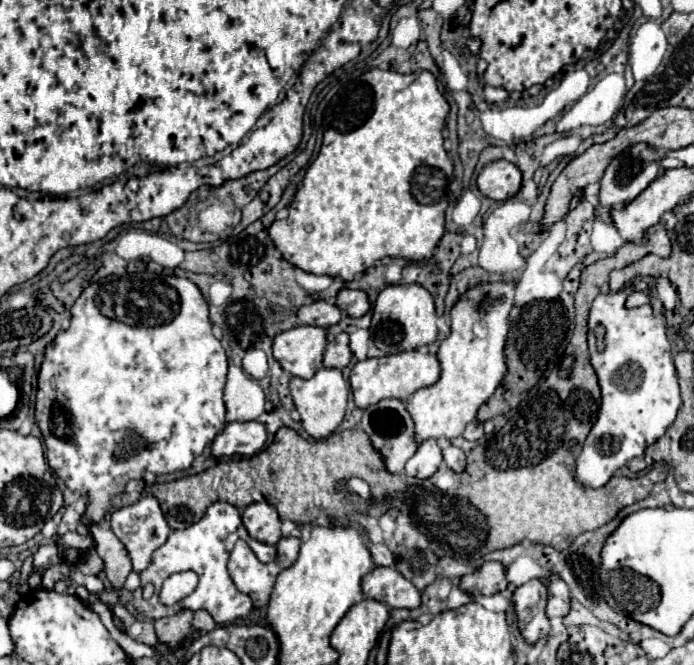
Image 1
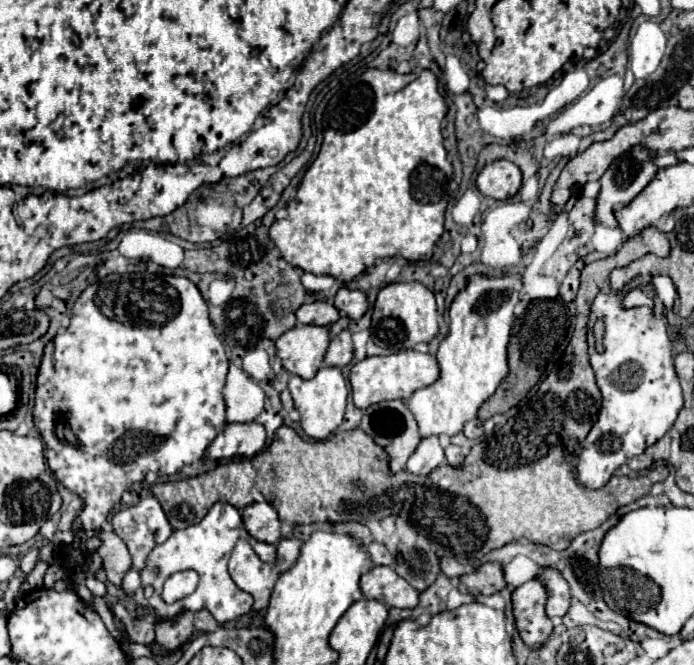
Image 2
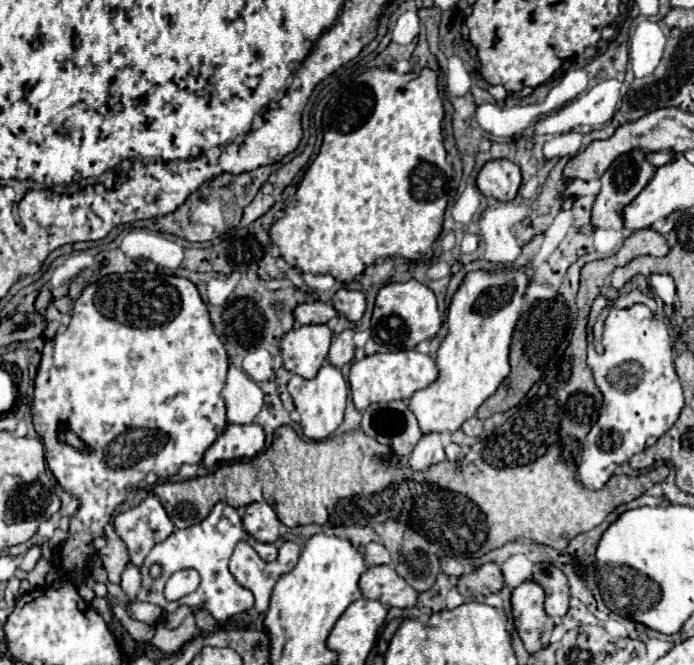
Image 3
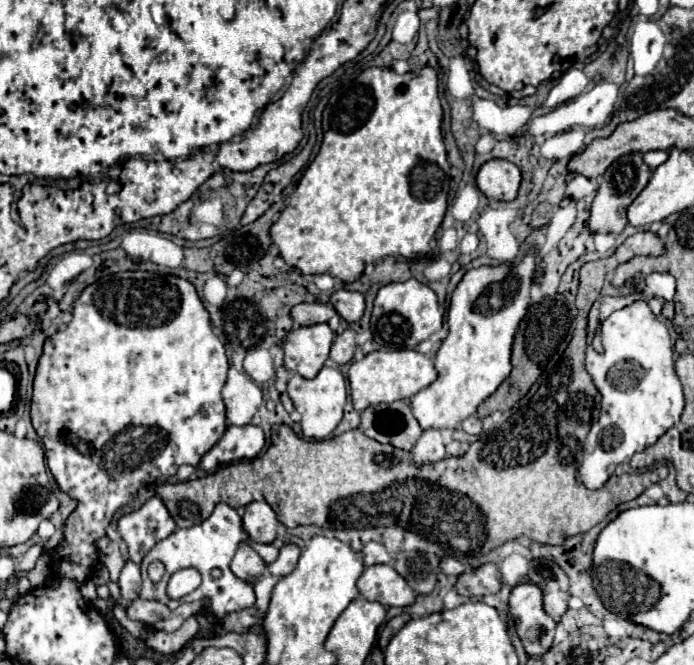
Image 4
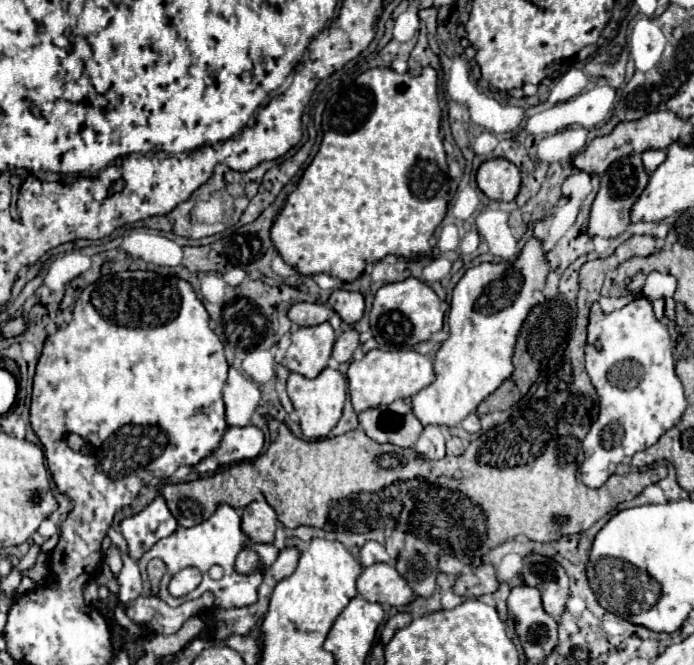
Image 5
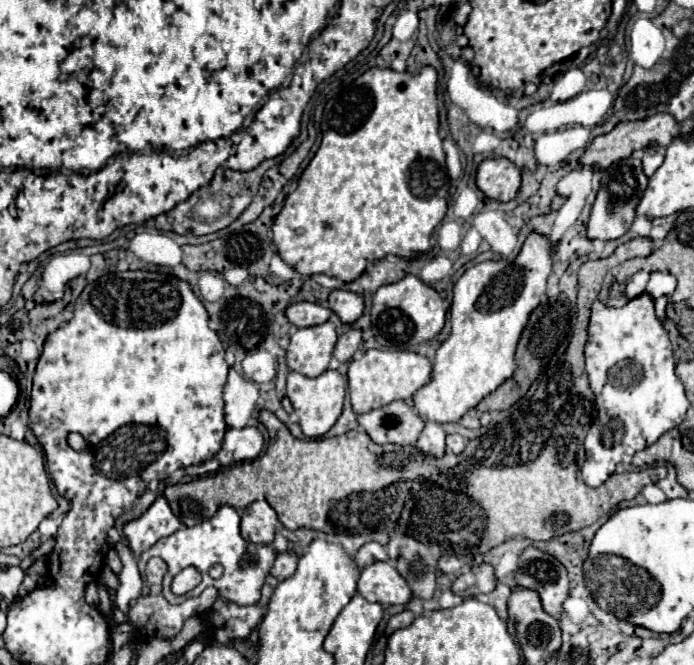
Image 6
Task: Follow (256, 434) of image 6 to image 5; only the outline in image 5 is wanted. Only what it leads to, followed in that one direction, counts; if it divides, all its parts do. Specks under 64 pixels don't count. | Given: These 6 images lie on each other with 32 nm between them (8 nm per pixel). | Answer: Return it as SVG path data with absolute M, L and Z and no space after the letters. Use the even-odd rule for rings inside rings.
M230 426L220 442L220 448L212 452L212 456L204 458L200 464L192 466L192 472L212 474L218 470L218 466L242 460L254 460L262 452L264 441L264 434L256 426L244 426L244 428Z

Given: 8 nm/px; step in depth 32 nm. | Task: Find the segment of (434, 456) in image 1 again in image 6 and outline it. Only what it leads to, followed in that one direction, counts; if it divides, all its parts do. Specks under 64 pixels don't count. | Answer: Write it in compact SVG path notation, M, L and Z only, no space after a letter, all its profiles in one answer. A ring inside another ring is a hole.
M426 422L418 442L416 442L416 448L420 448L424 454L430 454L430 456L444 456L444 444L446 440L446 432L442 428L442 424L438 422Z

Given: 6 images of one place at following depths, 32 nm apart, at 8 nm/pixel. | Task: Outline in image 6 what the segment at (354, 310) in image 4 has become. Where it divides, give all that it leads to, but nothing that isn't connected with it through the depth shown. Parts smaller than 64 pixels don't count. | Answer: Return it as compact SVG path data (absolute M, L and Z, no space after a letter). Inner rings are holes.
M332 290L328 296L328 308L344 322L352 324L362 316L364 302L362 296L348 290Z

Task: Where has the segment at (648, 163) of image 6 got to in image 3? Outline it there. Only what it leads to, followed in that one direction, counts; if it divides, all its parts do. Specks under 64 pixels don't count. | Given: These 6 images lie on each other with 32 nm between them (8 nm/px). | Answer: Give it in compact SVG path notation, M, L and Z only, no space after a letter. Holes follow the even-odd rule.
M664 150L664 152L650 152L650 154L646 156L646 160L648 160L654 168L658 168L658 166L664 166L668 160L672 160L672 152L670 152L670 150Z

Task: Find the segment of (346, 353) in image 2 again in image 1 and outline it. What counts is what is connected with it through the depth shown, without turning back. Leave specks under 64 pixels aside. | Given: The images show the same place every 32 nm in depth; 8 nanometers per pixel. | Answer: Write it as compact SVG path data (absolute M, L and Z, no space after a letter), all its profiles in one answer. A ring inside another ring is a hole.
M340 332L328 346L324 352L324 366L326 368L344 368L348 366L352 358L352 350L350 350L350 342L348 342L348 334Z

